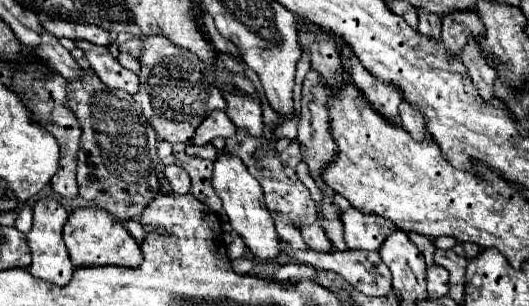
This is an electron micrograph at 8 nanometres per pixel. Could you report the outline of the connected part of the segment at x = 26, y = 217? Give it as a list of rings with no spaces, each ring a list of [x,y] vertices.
[[[26,205],[26,209],[22,209],[22,213],[18,215],[16,229],[22,233],[28,233],[30,227],[32,227],[32,209],[30,209],[30,205]]]

